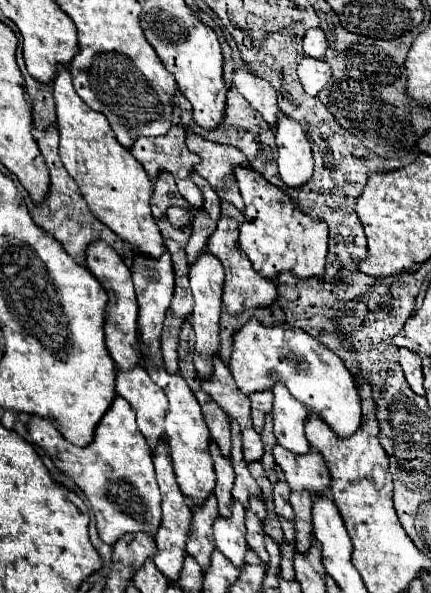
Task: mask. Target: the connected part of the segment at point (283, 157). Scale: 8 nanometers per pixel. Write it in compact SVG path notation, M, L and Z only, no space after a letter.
M285 115L279 119L277 149L281 181L287 187L303 187L313 175L313 153L305 131L295 119Z

